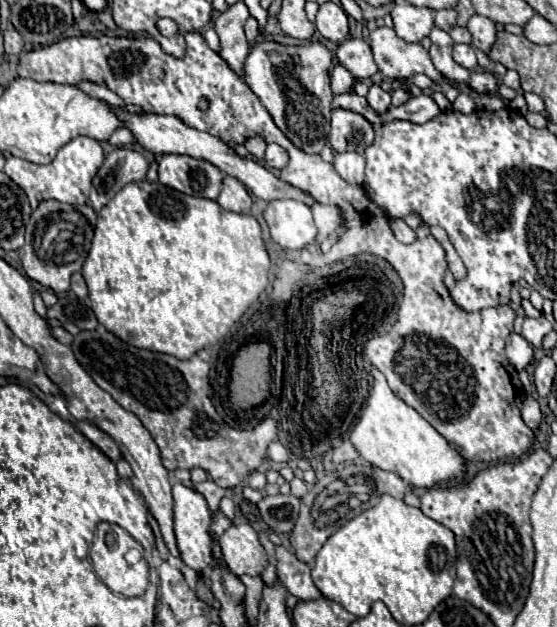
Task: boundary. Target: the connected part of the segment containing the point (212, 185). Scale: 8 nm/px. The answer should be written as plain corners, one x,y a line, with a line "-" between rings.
163,154
159,158
159,182
189,196
217,200
223,172
207,160
179,154

